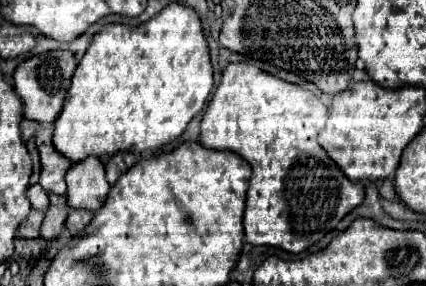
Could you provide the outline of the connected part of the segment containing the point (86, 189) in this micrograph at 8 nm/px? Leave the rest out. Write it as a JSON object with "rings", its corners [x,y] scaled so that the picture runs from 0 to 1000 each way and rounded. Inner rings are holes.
{"rings":[[[204,552],[195,566],[167,573],[153,608],[157,636],[157,713],[167,727],[195,727],[228,741],[256,678],[256,643],[246,629],[246,587],[232,552]]]}

